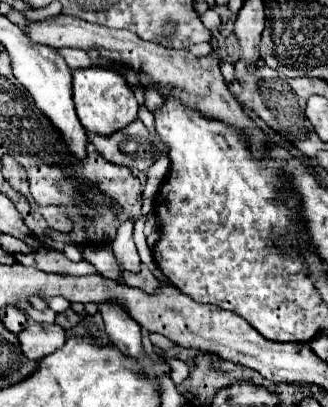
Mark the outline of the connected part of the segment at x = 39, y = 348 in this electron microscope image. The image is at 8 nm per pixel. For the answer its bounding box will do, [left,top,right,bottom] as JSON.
[17,324,65,360]

